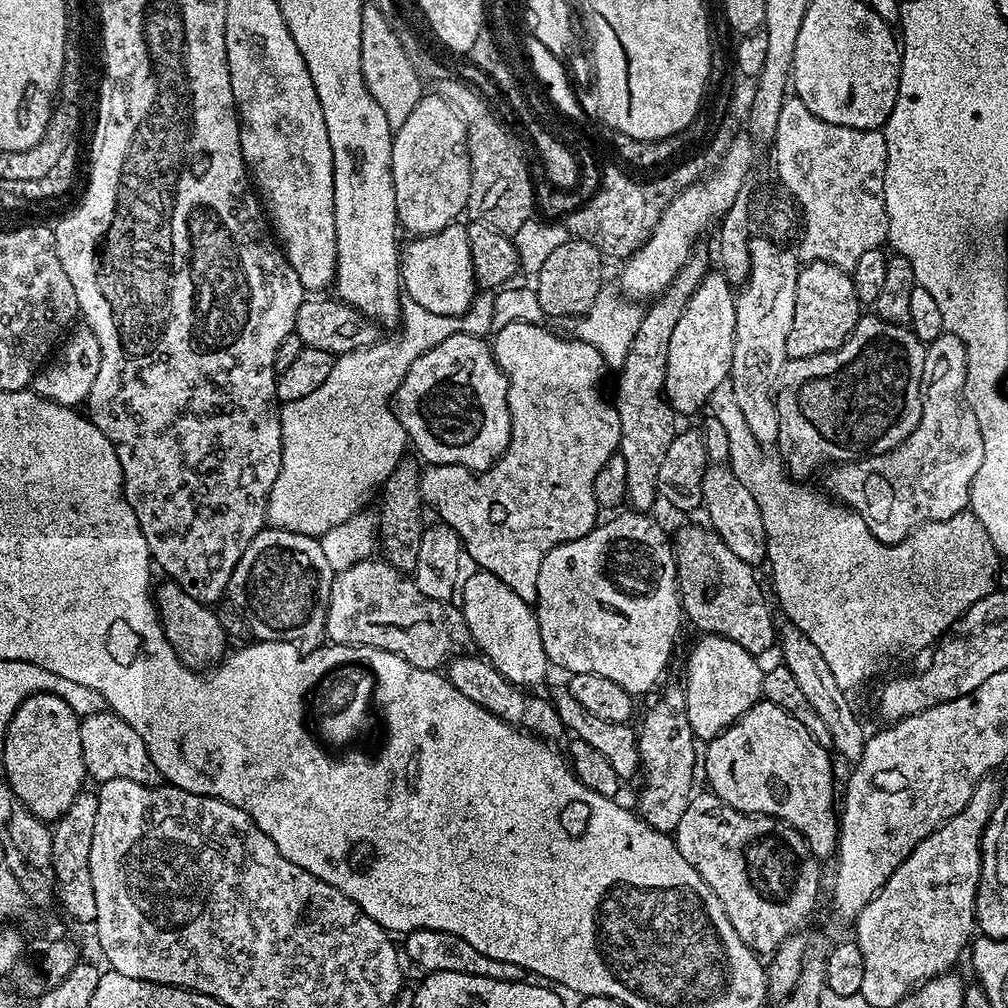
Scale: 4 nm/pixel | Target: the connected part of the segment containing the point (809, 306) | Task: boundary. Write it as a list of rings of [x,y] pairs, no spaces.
[[[821,260],[808,262],[799,269],[797,274],[797,294],[794,301],[794,320],[791,323],[790,334],[786,339],[787,359],[810,358],[814,354],[832,352],[841,348],[848,341],[848,336],[854,330],[862,315],[862,305],[854,294],[851,275],[845,269],[835,268]]]

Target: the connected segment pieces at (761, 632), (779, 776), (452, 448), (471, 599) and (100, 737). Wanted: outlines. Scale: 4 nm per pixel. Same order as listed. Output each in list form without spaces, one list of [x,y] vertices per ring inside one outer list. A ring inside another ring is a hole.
[[[688,524],[672,536],[683,615],[700,629],[698,631],[724,636],[755,657],[761,657],[776,644],[778,634],[776,628],[774,632],[770,608],[755,577],[757,571],[731,552],[716,532],[702,526]]]
[[[761,699],[752,708],[746,710],[736,721],[733,722],[724,732],[718,733],[714,739],[707,741],[705,750],[702,752],[702,772],[708,775],[707,787],[712,795],[719,798],[722,802],[726,802],[734,810],[746,812],[754,816],[772,816],[775,820],[782,820],[785,824],[789,824],[794,830],[798,830],[806,838],[806,842],[810,846],[810,850],[818,858],[825,858],[837,851],[838,848],[838,812],[832,809],[832,803],[837,803],[838,788],[832,785],[832,760],[828,757],[829,749],[823,744],[819,744],[814,737],[806,730],[806,726],[802,726],[802,722],[798,722],[798,718],[790,718],[790,714],[786,714],[786,710],[782,710],[778,706],[774,706],[770,701]]]
[[[472,333],[450,334],[445,341],[418,357],[410,370],[406,370],[406,378],[402,378],[394,397],[394,411],[411,447],[413,444],[420,451],[421,461],[457,464],[479,474],[491,468],[509,451],[512,411],[508,408],[508,378],[496,361],[493,345],[486,341],[484,336]]]
[[[472,570],[472,573],[465,575],[462,580],[462,592],[464,588],[464,604],[462,611],[466,618],[466,626],[470,630],[475,647],[491,662],[498,671],[505,676],[511,684],[521,686],[532,686],[528,684],[540,684],[544,680],[544,675],[550,669],[550,661],[546,650],[542,646],[540,637],[540,627],[536,621],[536,613],[533,605],[529,601],[518,598],[502,578],[483,570]]]
[[[101,710],[83,717],[80,721],[80,737],[82,738],[82,762],[89,781],[96,780],[97,785],[102,785],[114,778],[126,778],[126,782],[138,782],[138,786],[150,786],[151,788],[155,788],[161,783],[160,771],[154,758],[150,758],[150,750],[146,750],[146,742],[142,742],[138,730],[134,730],[134,726],[130,726],[115,712]]]

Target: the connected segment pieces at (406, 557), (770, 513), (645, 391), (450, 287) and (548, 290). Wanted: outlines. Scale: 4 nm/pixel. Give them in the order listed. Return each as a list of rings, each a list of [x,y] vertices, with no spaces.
[[[401,459],[400,464],[385,478],[382,485],[384,497],[380,500],[380,512],[378,511],[378,548],[383,559],[397,570],[405,574],[412,574],[418,562],[418,542],[420,533],[426,527],[426,520],[420,517],[420,508],[422,509],[420,473],[422,468],[415,459],[413,459],[414,461],[408,459]]]
[[[724,390],[716,393],[714,408],[715,404],[714,418],[718,422],[722,422],[722,426],[726,426],[726,434],[730,438],[730,454],[727,463],[730,465],[732,473],[738,478],[738,482],[742,482],[742,486],[746,486],[746,490],[750,490],[750,494],[754,494],[754,502],[758,502],[758,510],[762,514],[762,526],[766,530],[766,538],[768,539],[766,564],[767,567],[772,567],[772,588],[776,591],[776,600],[780,603],[781,610],[788,618],[786,620],[800,630],[810,642],[818,646],[823,661],[830,666],[830,671],[834,674],[835,681],[841,688],[851,690],[851,688],[858,687],[871,674],[872,668],[878,667],[880,660],[886,659],[887,656],[896,656],[899,652],[920,652],[924,647],[927,649],[929,646],[935,645],[936,641],[951,629],[952,623],[962,614],[966,614],[966,610],[970,610],[970,606],[974,606],[974,602],[978,602],[997,587],[996,560],[998,561],[998,553],[990,542],[982,522],[978,522],[978,518],[971,510],[954,514],[948,520],[923,524],[912,535],[897,544],[883,544],[878,538],[874,538],[874,534],[868,529],[863,518],[847,506],[841,506],[823,495],[820,497],[818,493],[811,492],[808,488],[802,489],[801,492],[776,492],[776,480],[764,469],[764,464],[760,461],[761,445],[757,443],[754,434],[750,432],[750,427],[747,426],[742,410],[736,403],[733,403],[732,396]]]
[[[698,251],[691,253],[668,288],[649,303],[653,304],[641,315],[638,334],[634,334],[634,342],[630,342],[626,362],[618,369],[617,376],[620,377],[616,380],[614,407],[620,423],[618,454],[626,458],[626,500],[635,511],[645,514],[651,513],[652,507],[658,504],[658,469],[662,467],[662,458],[666,458],[666,449],[674,435],[674,413],[664,395],[670,337],[674,335],[674,326],[678,326],[678,318],[682,318],[690,298],[710,271],[707,254]]]
[[[455,220],[436,234],[415,237],[401,249],[400,281],[403,293],[434,314],[464,314],[476,293],[467,225],[460,223]]]
[[[569,238],[566,243],[555,248],[534,276],[534,289],[543,315],[554,318],[579,318],[587,313],[604,286],[602,263],[604,257],[601,252],[582,240]]]

